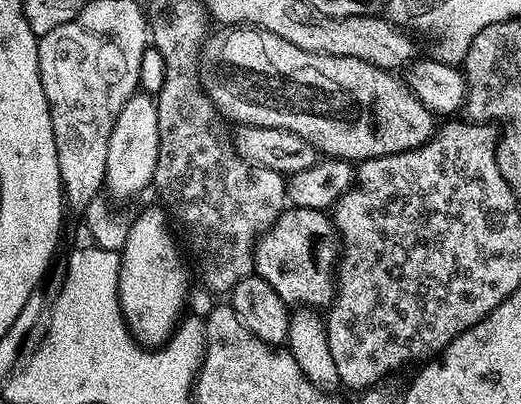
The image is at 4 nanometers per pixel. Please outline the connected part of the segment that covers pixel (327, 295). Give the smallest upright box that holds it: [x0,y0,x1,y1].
[255,207,342,310]

